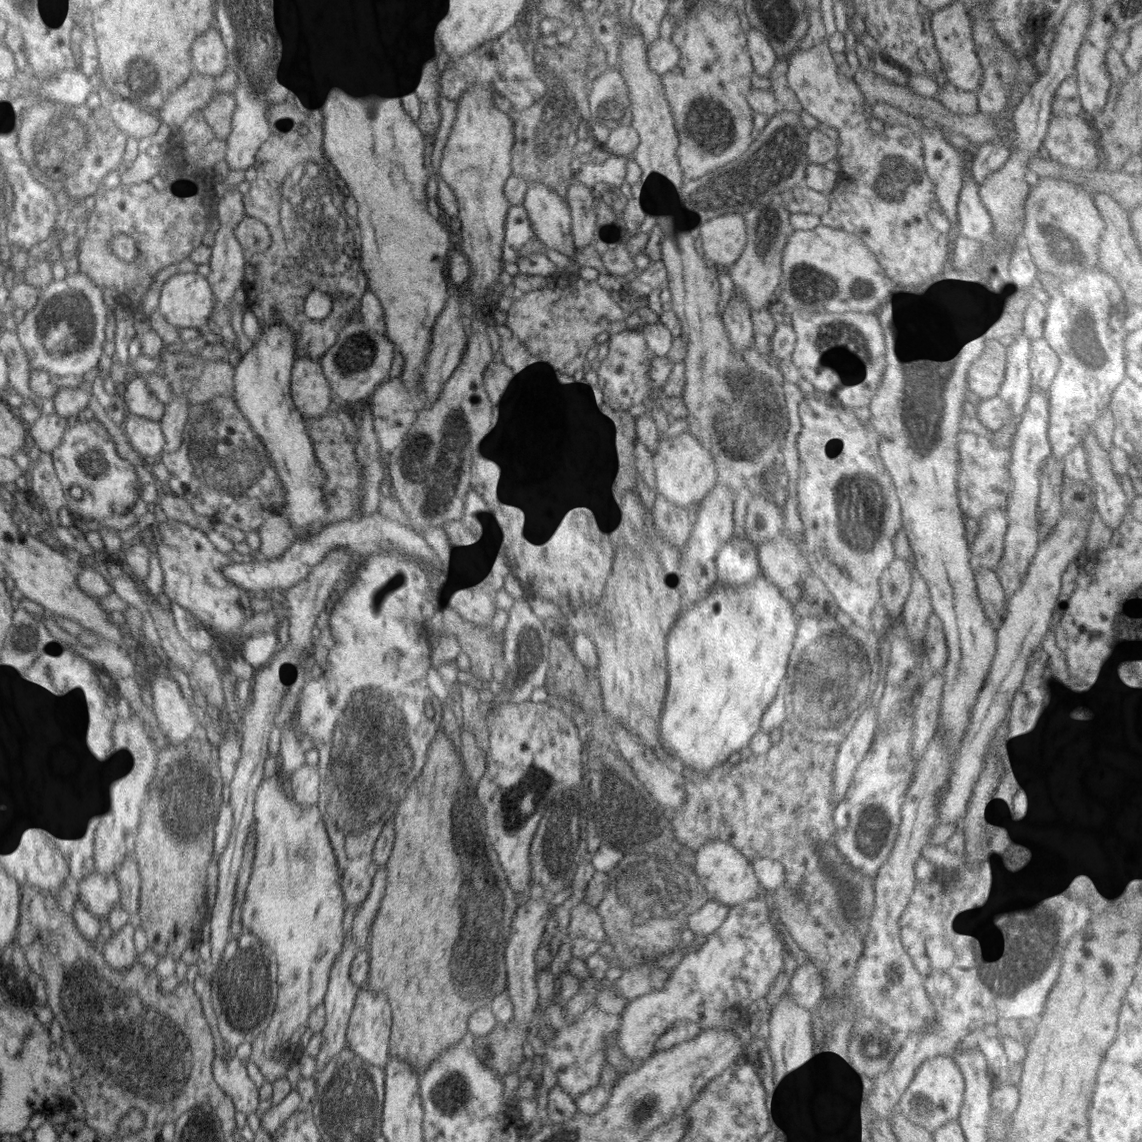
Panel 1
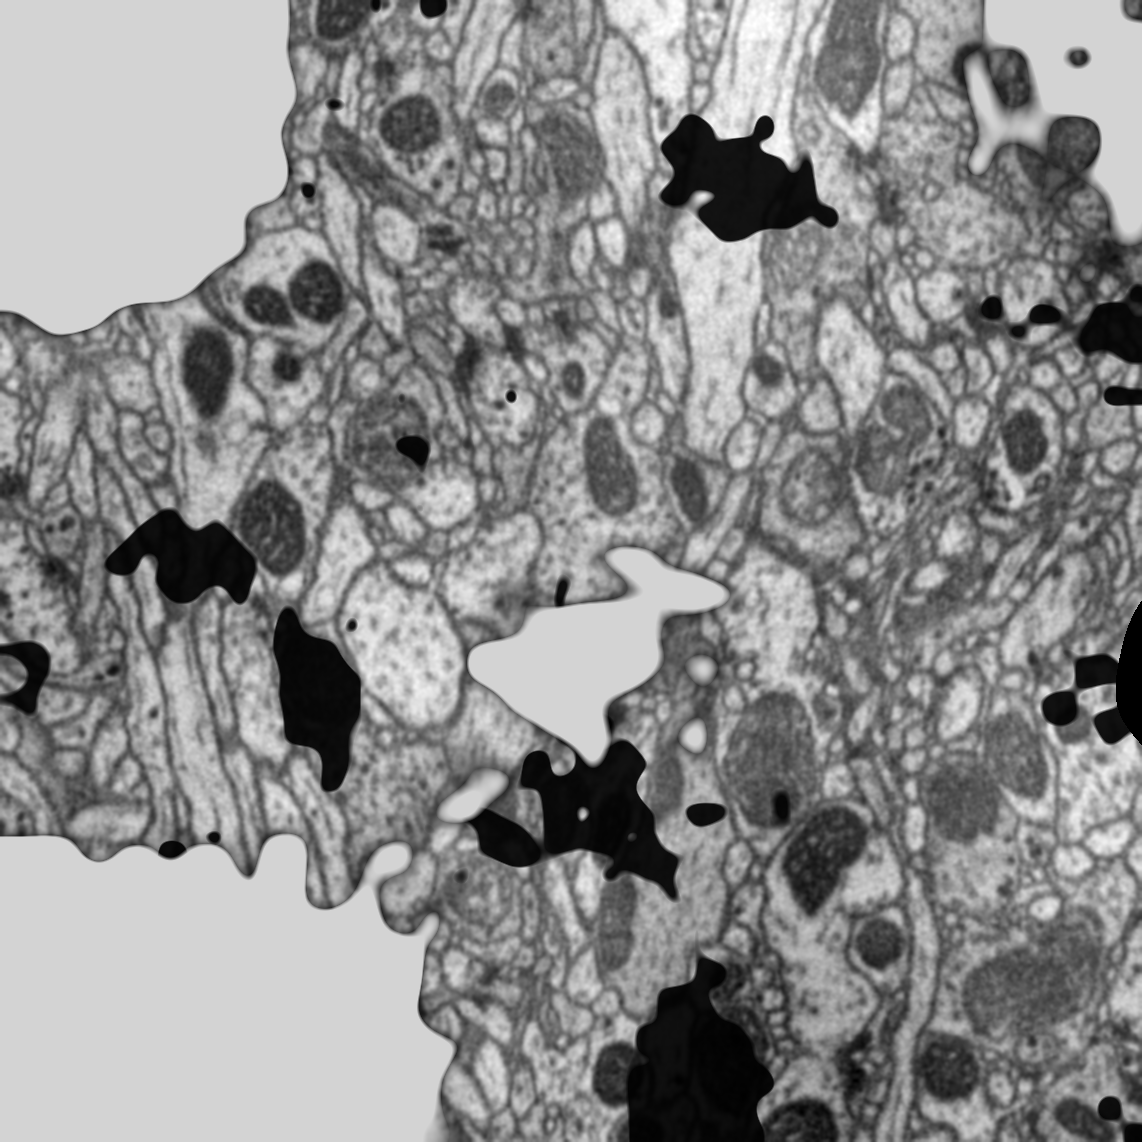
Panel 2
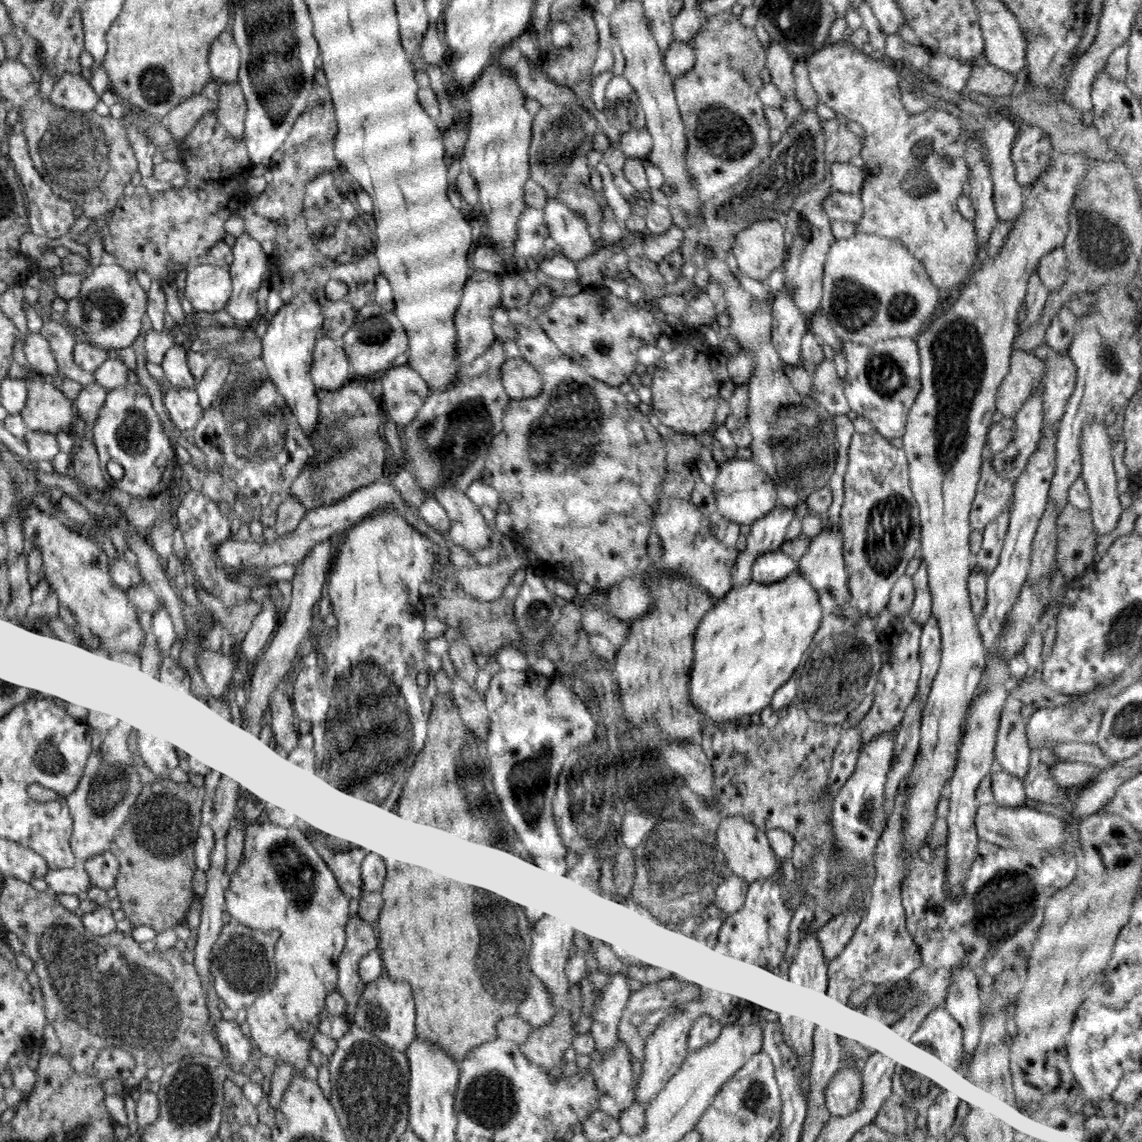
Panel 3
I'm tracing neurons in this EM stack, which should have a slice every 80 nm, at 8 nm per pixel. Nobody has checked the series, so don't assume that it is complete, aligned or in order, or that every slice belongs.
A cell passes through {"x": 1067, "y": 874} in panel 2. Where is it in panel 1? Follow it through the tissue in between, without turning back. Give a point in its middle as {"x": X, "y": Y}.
{"x": 101, "y": 896}

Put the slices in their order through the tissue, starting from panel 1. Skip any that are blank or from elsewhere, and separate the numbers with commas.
1, 3, 2

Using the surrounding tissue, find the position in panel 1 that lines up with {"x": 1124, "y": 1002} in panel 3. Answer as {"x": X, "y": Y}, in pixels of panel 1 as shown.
{"x": 1137, "y": 1062}

